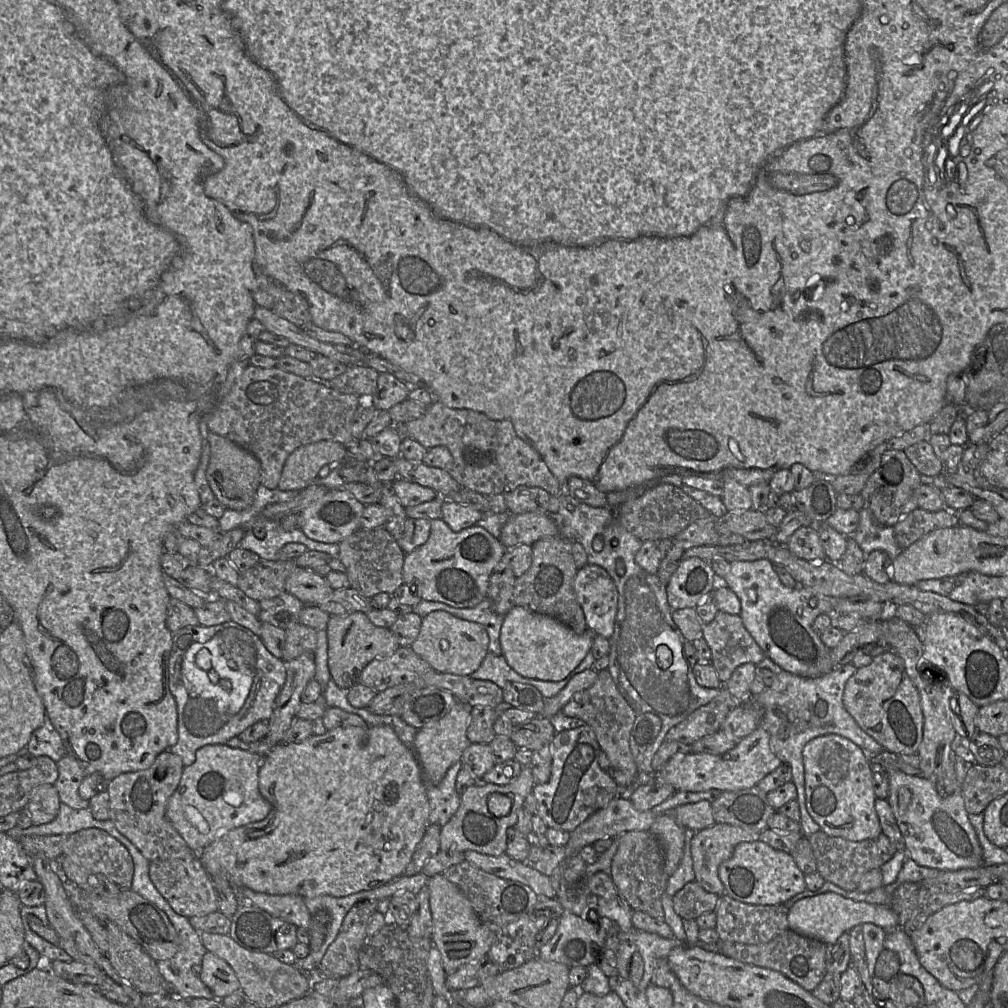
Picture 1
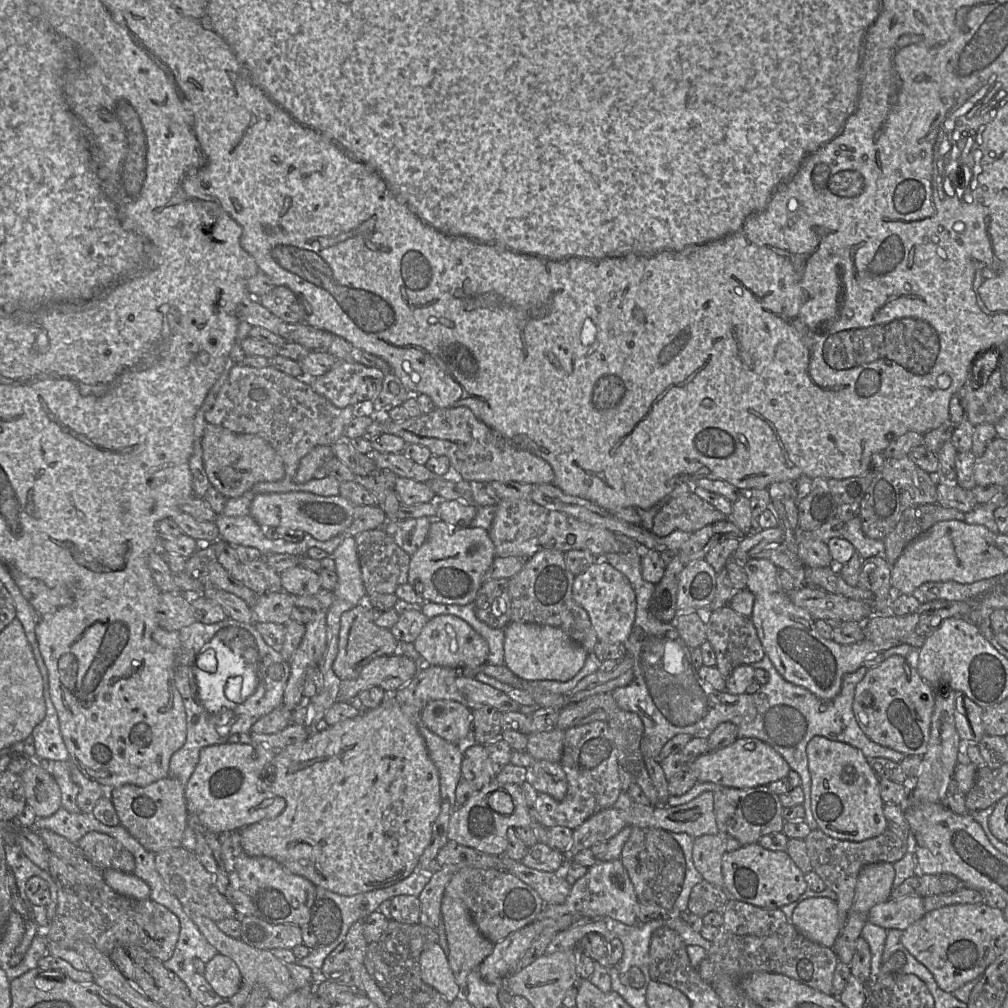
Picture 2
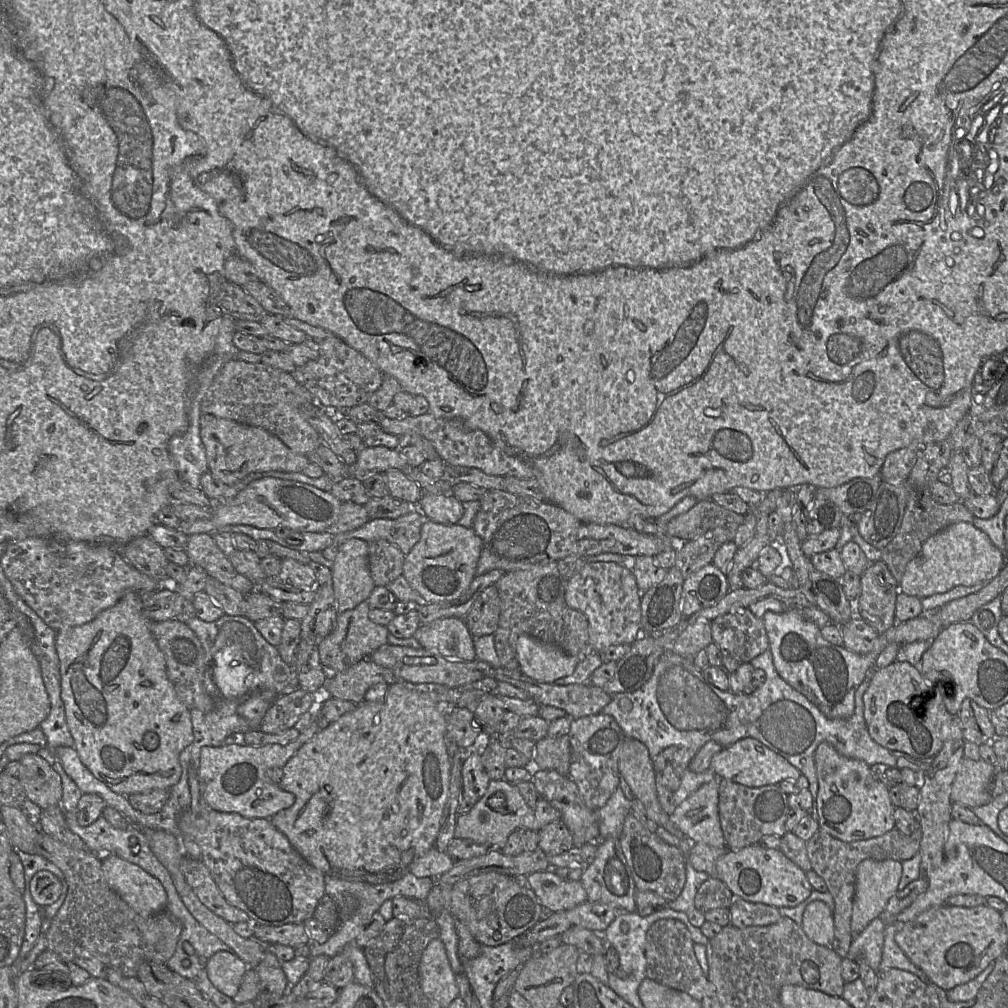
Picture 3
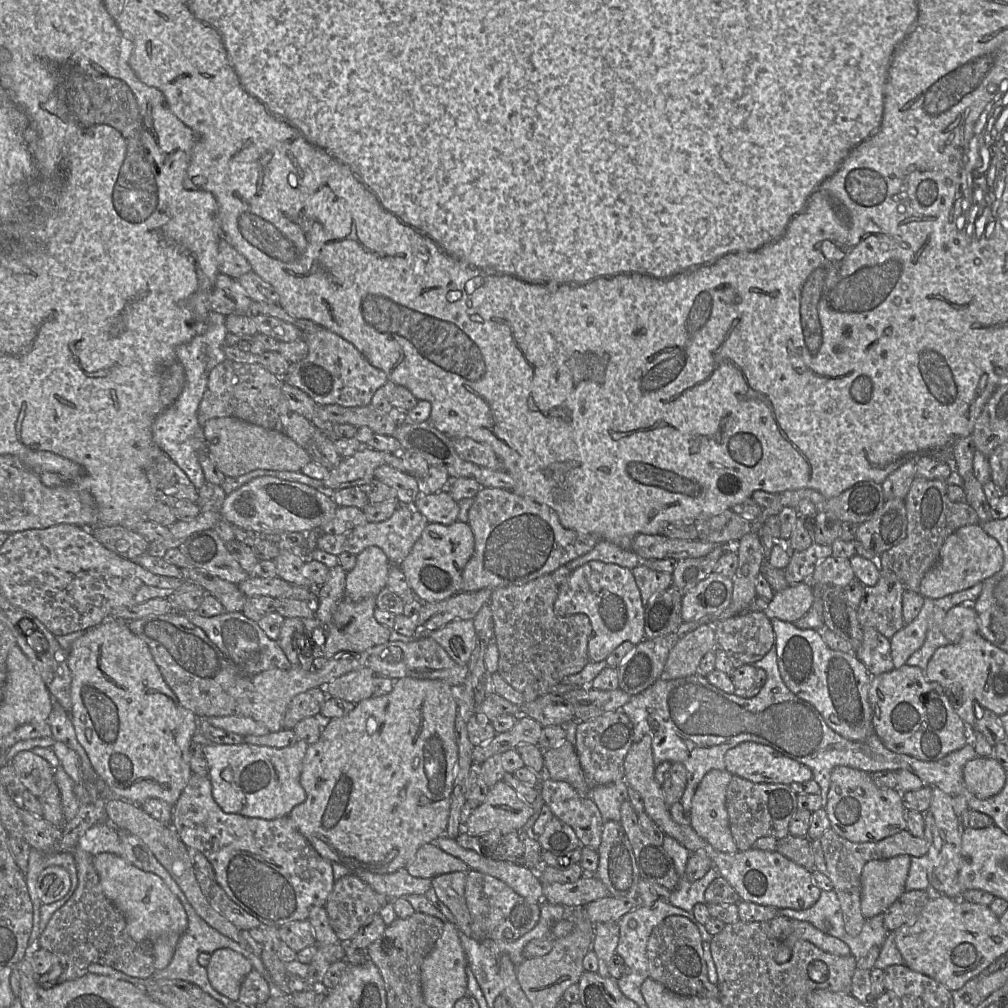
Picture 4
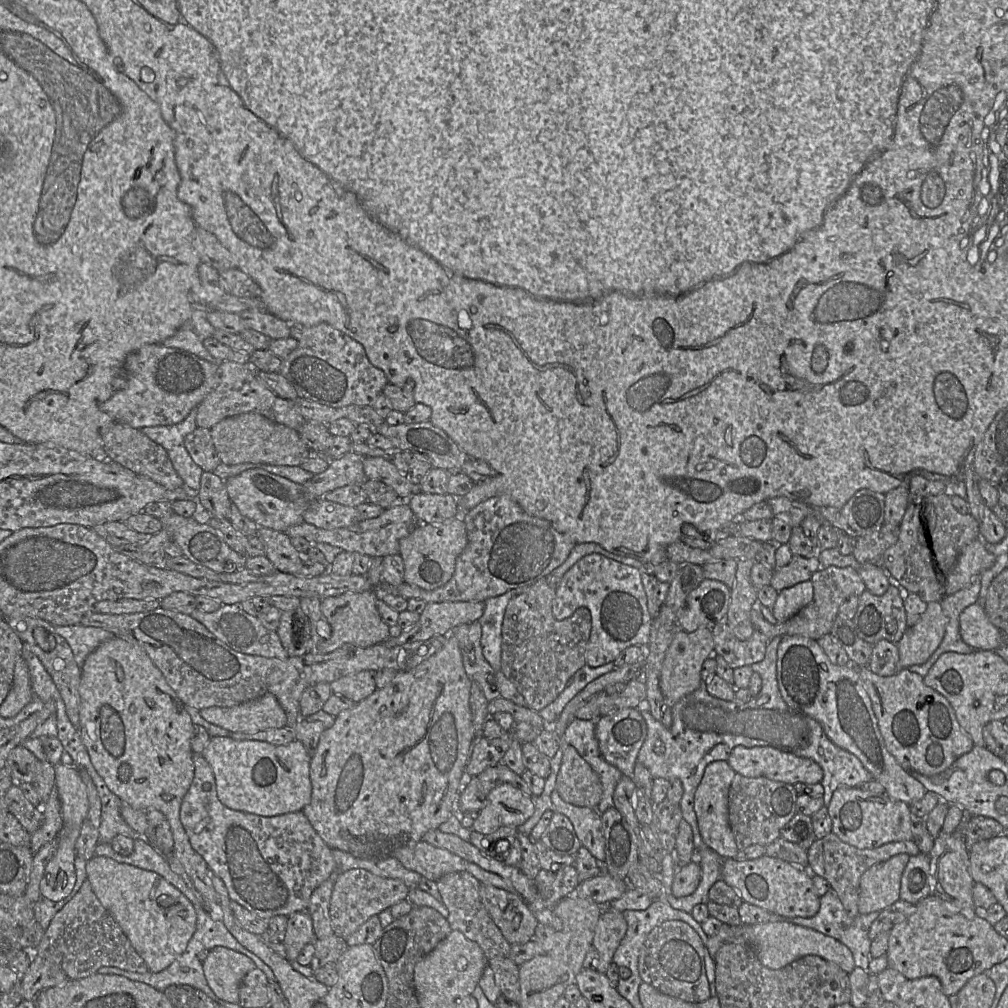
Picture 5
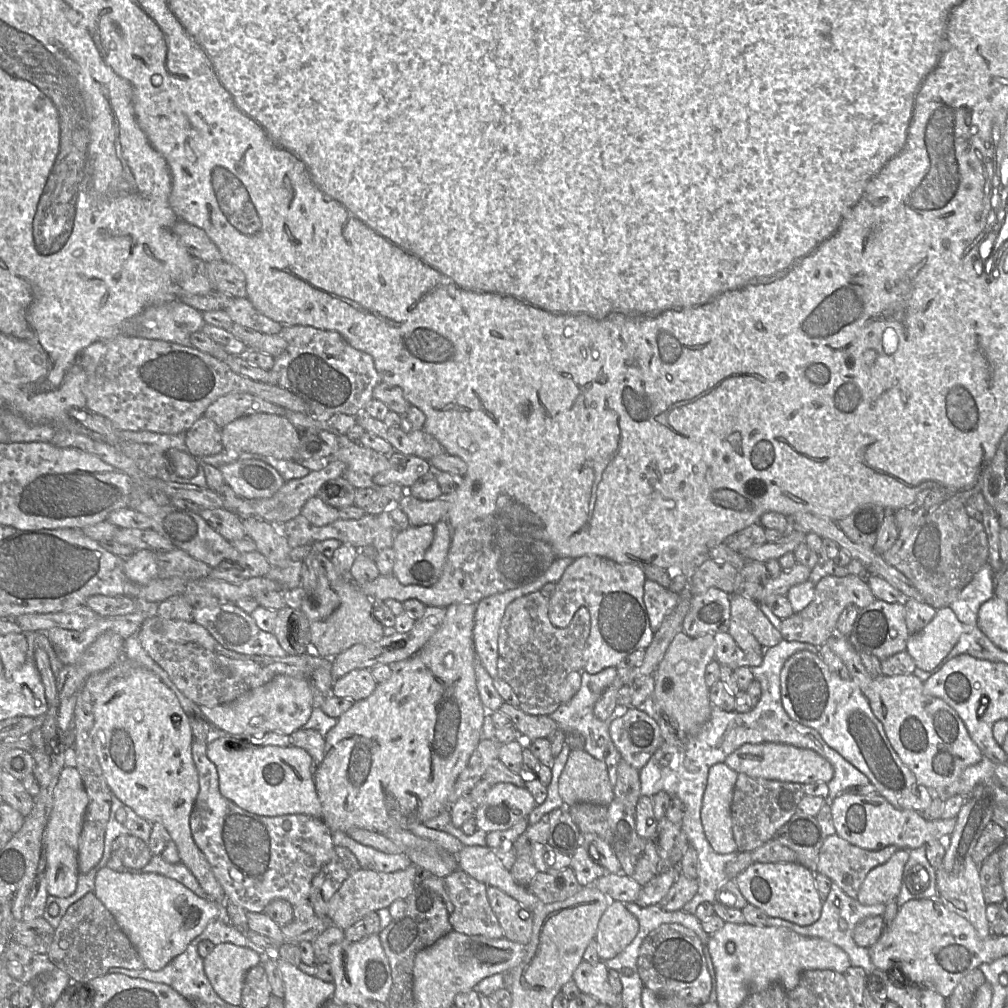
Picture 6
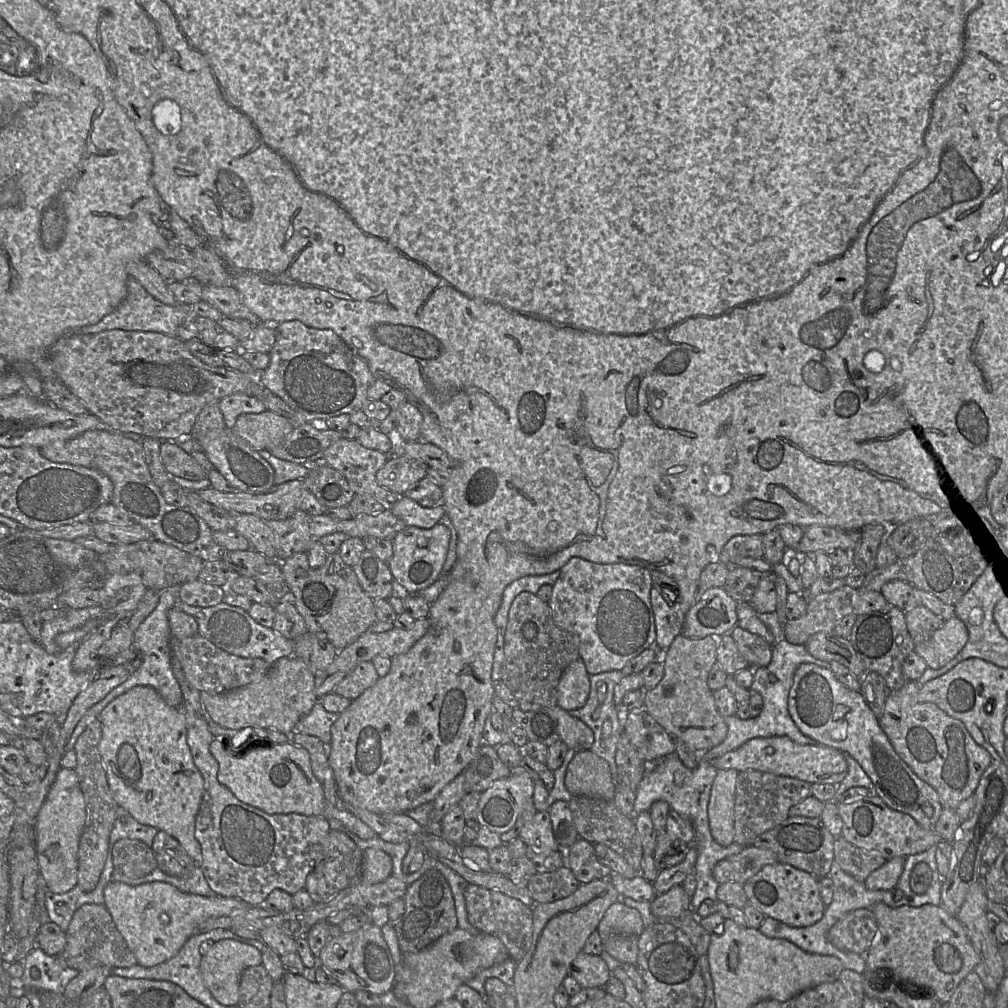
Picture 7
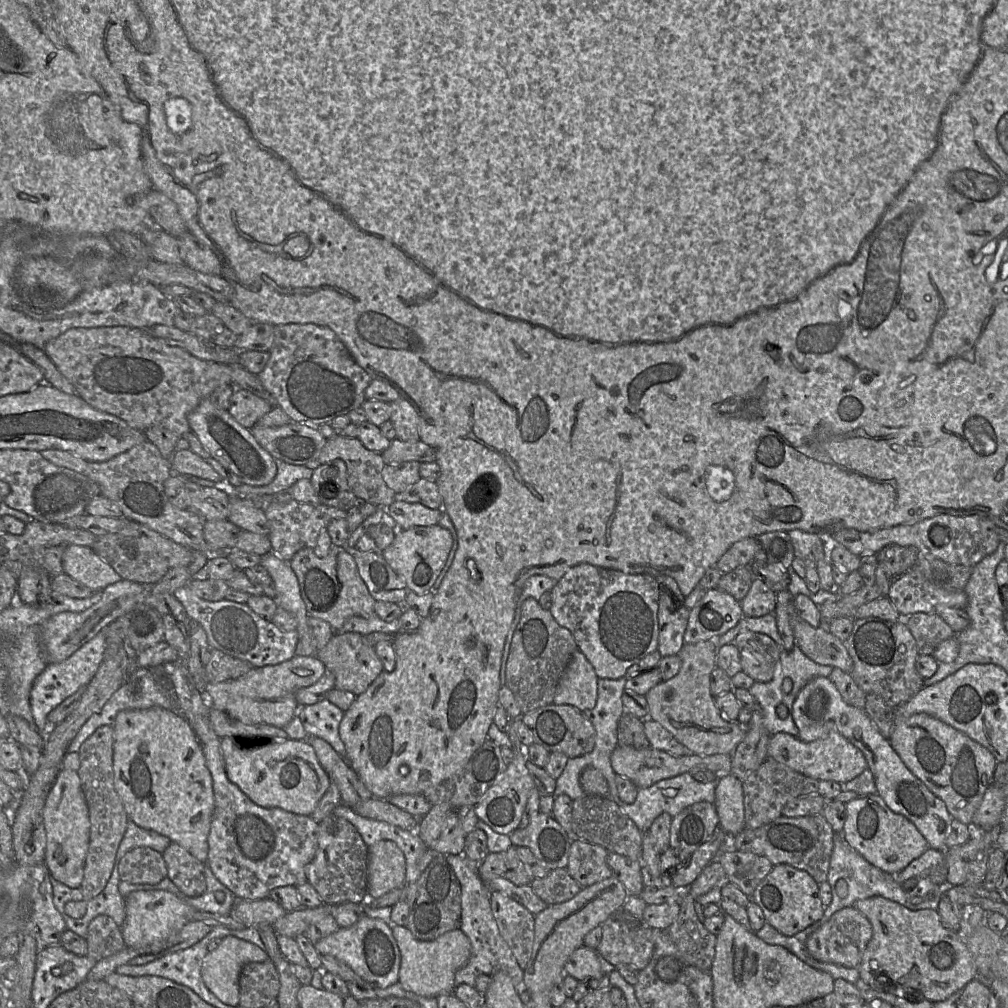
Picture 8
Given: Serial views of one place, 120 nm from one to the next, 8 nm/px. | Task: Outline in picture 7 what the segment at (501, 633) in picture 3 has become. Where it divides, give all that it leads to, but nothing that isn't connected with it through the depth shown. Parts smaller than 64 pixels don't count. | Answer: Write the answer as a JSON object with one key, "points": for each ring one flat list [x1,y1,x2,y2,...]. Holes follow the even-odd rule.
{"points":[[531,592,518,594,508,612,501,681,519,702,519,708,529,712,557,706,561,675,570,663,579,658,576,637,554,623,548,603]]}

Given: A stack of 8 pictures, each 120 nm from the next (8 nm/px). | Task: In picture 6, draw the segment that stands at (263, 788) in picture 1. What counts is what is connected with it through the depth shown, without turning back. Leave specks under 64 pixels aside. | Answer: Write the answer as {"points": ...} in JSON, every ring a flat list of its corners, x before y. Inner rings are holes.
{"points":[[456,603,447,607,446,616,437,632,429,639,423,648,410,658,391,665,390,678,377,685,373,693,363,700,353,703,338,719,336,725,325,737,324,759,313,776,316,792,322,806,322,820,331,831,347,832,352,828,366,829,384,833,388,829,408,830,416,825,430,820,448,809,449,794,460,773,469,762,482,737,482,728,489,712,481,702,476,684,474,662,476,652,473,641,474,616,476,604]]}

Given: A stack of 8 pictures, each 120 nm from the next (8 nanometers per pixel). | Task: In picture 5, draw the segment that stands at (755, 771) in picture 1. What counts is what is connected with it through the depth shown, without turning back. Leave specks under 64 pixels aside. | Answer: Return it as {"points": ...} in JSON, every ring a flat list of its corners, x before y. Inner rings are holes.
{"points":[[736,746,732,749,727,762,737,774,748,778,764,777,772,781,791,785,796,783,821,783,823,778,823,769,814,760,798,757,774,747,756,746,747,748,744,746]]}

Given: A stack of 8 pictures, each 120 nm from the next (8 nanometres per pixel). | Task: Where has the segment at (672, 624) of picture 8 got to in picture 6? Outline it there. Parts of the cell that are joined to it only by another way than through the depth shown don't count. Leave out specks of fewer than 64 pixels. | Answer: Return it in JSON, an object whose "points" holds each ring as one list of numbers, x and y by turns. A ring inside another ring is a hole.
{"points":[[646,579,644,583,644,603,648,612,650,626,656,632,664,618,672,612,678,603,679,595,657,582]]}

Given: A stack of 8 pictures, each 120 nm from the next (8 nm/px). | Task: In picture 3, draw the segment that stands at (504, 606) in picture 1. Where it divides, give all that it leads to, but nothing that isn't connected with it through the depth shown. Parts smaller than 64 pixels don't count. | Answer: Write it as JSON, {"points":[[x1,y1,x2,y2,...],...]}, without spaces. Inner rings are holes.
{"points":[[496,585,481,592,464,618,473,638,494,634,501,613,501,600]]}

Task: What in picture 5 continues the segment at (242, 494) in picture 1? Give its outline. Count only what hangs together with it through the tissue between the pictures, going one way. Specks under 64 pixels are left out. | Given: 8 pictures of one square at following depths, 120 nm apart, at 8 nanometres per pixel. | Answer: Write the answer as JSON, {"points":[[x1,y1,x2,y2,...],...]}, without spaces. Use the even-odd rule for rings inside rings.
{"points":[[248,412,225,418,210,428,210,432,220,461,226,465,265,463,300,466,312,455,297,430,273,422,258,413]]}

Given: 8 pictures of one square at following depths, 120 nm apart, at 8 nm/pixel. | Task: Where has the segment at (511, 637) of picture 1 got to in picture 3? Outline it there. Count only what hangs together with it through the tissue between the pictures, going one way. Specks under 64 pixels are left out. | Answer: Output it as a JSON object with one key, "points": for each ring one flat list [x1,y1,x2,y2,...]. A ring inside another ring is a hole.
{"points":[[528,635,518,637,516,653,520,671,544,683,552,684,557,679,570,676,579,663,561,649]]}

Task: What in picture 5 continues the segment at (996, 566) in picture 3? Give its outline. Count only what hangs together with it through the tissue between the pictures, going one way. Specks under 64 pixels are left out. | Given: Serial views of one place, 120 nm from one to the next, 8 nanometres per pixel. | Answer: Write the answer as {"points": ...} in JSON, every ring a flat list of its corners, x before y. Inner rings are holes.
{"points":[[977,538,967,545,960,553,957,562,948,574,945,591,952,595,968,587,983,571,990,568,995,562,995,556,987,549,987,543]]}

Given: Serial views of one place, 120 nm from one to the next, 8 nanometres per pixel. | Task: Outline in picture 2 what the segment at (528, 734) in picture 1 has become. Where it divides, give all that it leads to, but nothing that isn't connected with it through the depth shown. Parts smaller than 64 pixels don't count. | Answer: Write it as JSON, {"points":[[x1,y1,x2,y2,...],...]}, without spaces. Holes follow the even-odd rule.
{"points":[[554,728,527,736,526,751,534,761,545,760,560,763,563,754,564,731]]}

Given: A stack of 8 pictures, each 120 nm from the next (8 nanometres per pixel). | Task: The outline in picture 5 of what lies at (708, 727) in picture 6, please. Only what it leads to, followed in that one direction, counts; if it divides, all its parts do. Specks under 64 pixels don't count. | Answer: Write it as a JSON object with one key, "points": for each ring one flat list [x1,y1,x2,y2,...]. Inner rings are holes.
{"points":[[782,636,772,639,767,645,764,659,751,665,753,672,760,675,762,687,759,695,749,702,716,698,707,692,705,683,702,681,700,688,684,696,671,707,673,722,670,728,666,728,651,715,648,702,644,702,637,708,647,724,647,737,637,761,649,770,654,779,665,778,669,781,677,778,681,781,684,790,680,802,682,817,692,828,695,859,702,870,697,889,688,896,675,897,672,894,672,883,678,869,676,856,674,853,664,855,659,876,663,886,663,899,674,909,691,913,695,905,707,904,710,901,709,890,721,879,722,862,726,859,703,841,694,810,695,792,708,764,714,761,727,761,732,749,736,746,747,748,768,746,798,757,810,758,823,769,821,784,824,787,825,807,829,805,833,792,838,787,861,787,873,778,855,755,838,747,827,737,817,720,794,710,783,700,777,681,777,649,781,640]]}

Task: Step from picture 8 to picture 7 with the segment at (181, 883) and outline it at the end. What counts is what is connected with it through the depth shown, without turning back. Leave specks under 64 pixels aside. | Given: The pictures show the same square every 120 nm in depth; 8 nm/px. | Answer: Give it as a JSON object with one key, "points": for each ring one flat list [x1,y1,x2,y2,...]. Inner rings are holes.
{"points":[[159,830,151,846,158,868,170,876,188,877,197,866,177,839]]}

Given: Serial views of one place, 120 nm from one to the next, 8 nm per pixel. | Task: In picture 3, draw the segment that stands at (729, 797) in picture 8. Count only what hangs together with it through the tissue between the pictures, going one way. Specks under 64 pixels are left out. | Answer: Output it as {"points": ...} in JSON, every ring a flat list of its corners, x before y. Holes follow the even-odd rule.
{"points":[[720,779,700,786,669,815,671,821,692,843,726,848,719,818]]}

